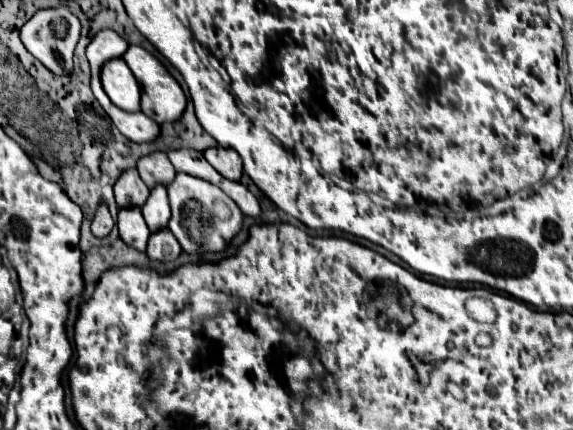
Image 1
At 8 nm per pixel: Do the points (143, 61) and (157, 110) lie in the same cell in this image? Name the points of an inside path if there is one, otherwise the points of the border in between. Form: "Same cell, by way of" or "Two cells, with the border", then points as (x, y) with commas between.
Same cell, by way of (151, 87)

